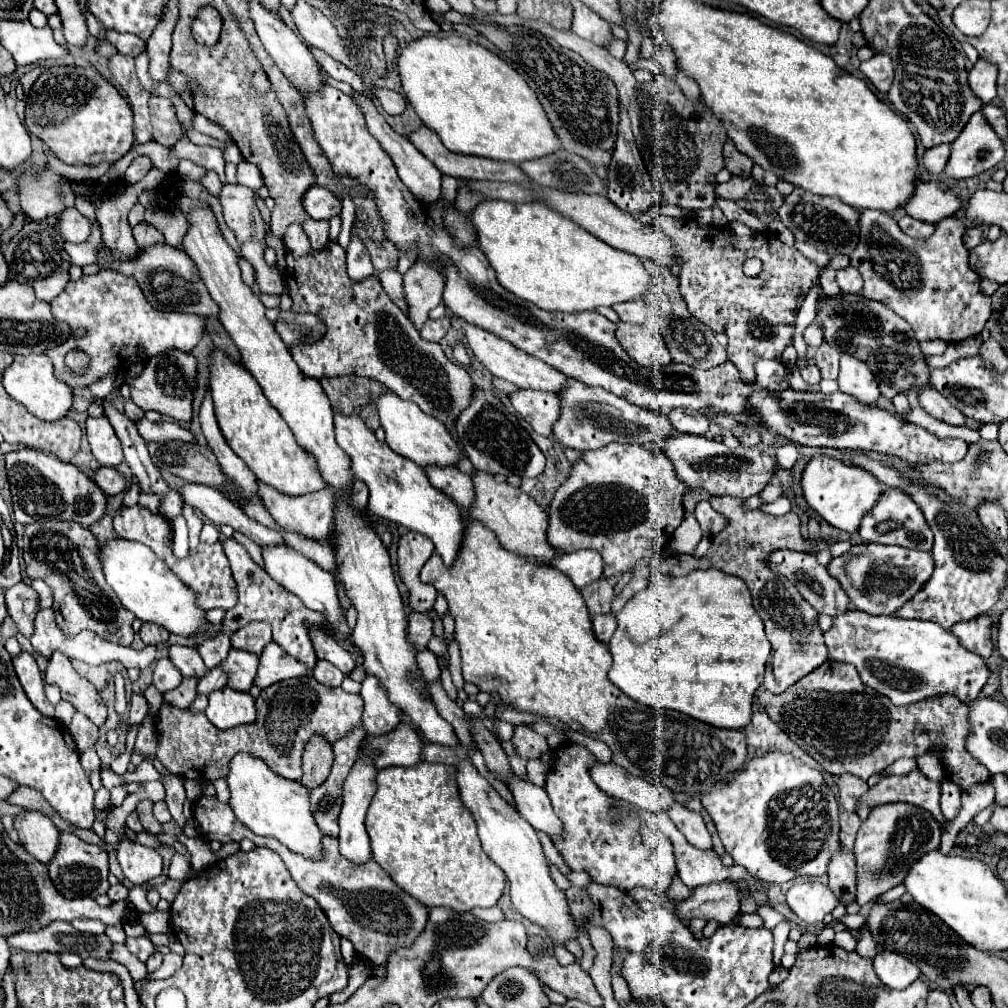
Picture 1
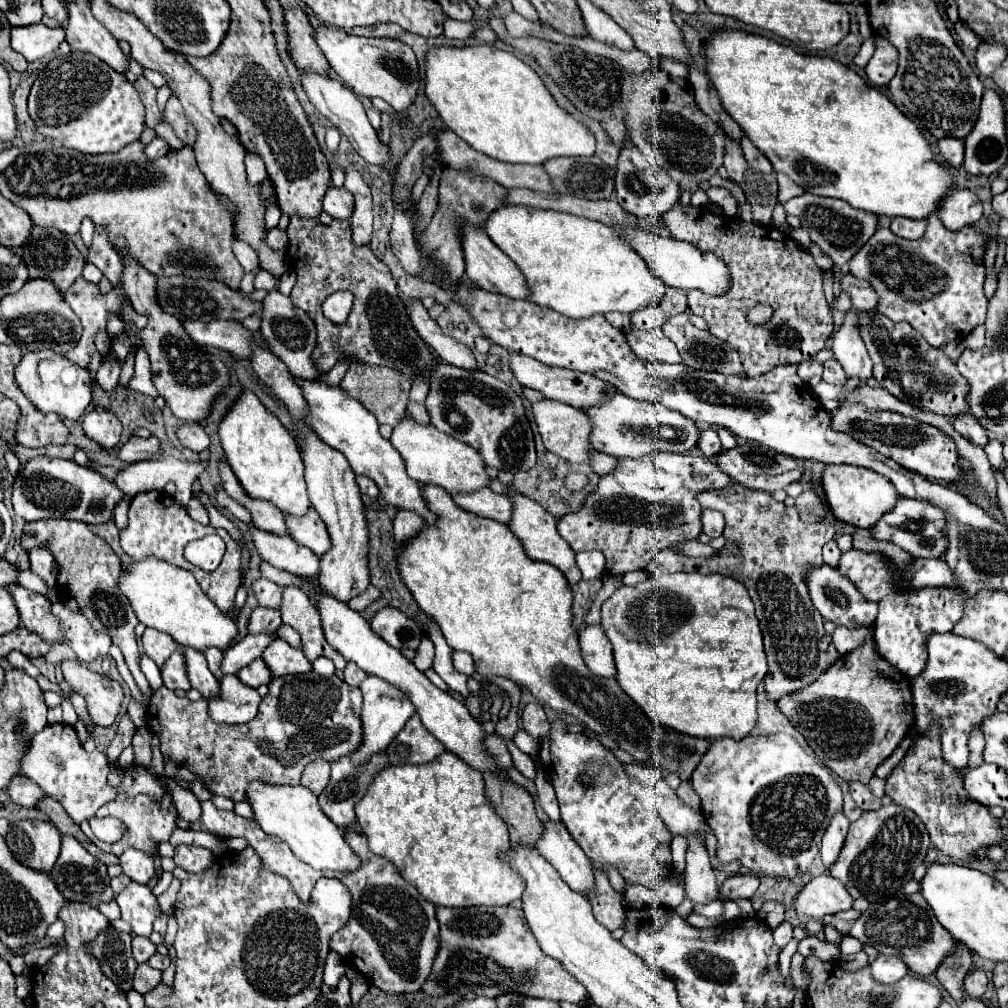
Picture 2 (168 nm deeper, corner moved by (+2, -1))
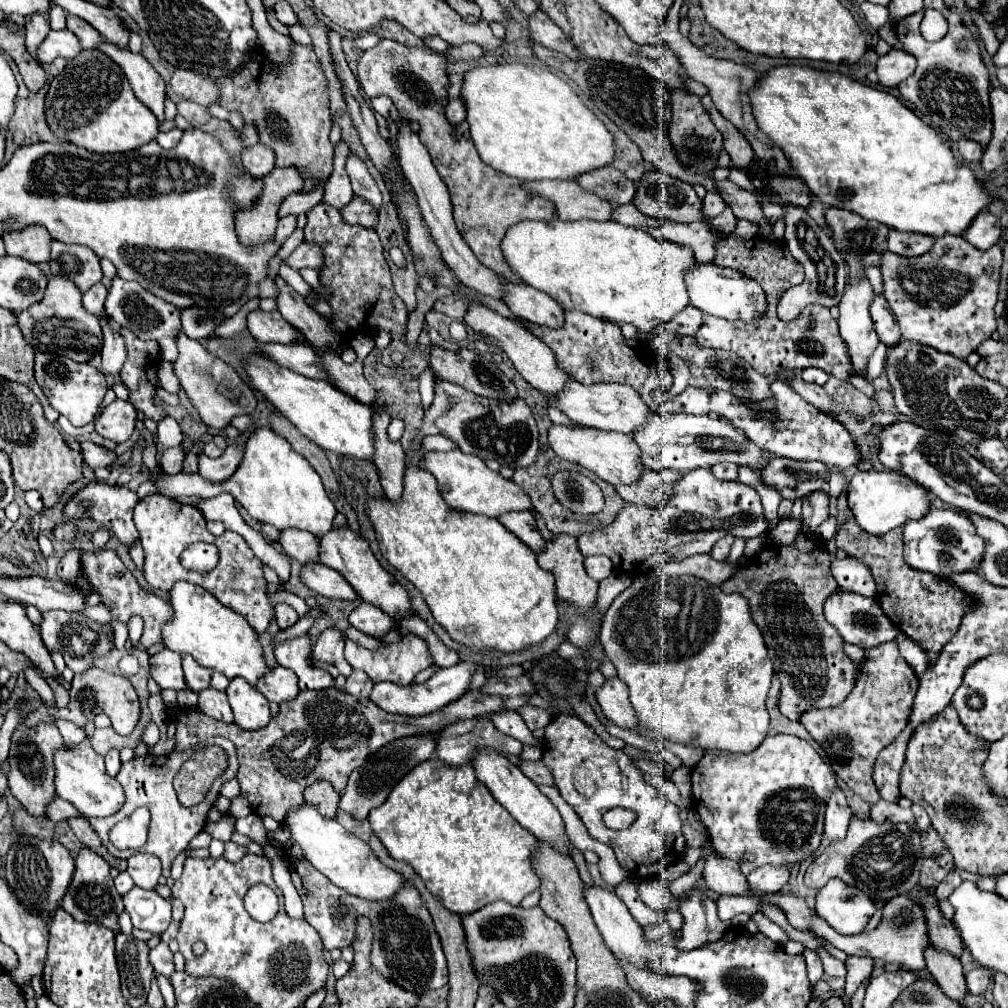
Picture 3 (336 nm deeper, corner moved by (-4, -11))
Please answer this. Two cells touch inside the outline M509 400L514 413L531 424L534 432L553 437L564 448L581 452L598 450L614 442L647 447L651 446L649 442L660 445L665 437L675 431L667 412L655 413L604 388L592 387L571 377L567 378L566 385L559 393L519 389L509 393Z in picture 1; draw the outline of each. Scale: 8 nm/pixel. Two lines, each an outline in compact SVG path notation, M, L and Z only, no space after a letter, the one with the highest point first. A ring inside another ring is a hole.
M571 377L567 378L566 385L556 395L559 397L560 415L552 424L552 437L564 448L586 452L614 442L649 447L649 442L660 445L665 437L675 431L667 412L655 413L607 392L604 388L592 387Z
M519 389L509 393L509 400L514 413L531 424L534 432L552 437L552 424L560 415L560 402L556 393Z

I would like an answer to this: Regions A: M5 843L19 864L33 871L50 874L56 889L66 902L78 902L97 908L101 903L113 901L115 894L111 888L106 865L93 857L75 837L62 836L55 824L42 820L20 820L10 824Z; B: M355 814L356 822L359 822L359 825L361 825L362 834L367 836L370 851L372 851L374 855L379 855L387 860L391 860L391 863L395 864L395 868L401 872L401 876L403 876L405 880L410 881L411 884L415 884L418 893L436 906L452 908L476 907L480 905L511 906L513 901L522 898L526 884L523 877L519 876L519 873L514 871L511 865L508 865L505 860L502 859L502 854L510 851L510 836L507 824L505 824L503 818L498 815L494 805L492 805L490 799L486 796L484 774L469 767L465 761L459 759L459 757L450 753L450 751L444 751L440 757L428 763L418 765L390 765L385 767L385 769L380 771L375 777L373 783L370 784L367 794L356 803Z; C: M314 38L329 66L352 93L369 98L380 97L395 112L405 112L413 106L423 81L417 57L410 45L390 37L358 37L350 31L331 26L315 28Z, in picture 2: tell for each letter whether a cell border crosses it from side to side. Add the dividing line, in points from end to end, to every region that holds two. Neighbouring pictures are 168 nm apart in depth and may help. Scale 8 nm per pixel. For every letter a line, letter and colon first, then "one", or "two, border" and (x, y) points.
A: two, border (62, 836), (59, 853), (50, 873)
B: one
C: one

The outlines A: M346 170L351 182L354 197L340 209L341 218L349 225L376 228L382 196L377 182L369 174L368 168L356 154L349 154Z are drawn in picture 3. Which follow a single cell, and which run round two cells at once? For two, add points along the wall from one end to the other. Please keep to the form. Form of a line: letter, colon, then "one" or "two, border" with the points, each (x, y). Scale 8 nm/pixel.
A: two, border (354, 196), (364, 198), (378, 211)

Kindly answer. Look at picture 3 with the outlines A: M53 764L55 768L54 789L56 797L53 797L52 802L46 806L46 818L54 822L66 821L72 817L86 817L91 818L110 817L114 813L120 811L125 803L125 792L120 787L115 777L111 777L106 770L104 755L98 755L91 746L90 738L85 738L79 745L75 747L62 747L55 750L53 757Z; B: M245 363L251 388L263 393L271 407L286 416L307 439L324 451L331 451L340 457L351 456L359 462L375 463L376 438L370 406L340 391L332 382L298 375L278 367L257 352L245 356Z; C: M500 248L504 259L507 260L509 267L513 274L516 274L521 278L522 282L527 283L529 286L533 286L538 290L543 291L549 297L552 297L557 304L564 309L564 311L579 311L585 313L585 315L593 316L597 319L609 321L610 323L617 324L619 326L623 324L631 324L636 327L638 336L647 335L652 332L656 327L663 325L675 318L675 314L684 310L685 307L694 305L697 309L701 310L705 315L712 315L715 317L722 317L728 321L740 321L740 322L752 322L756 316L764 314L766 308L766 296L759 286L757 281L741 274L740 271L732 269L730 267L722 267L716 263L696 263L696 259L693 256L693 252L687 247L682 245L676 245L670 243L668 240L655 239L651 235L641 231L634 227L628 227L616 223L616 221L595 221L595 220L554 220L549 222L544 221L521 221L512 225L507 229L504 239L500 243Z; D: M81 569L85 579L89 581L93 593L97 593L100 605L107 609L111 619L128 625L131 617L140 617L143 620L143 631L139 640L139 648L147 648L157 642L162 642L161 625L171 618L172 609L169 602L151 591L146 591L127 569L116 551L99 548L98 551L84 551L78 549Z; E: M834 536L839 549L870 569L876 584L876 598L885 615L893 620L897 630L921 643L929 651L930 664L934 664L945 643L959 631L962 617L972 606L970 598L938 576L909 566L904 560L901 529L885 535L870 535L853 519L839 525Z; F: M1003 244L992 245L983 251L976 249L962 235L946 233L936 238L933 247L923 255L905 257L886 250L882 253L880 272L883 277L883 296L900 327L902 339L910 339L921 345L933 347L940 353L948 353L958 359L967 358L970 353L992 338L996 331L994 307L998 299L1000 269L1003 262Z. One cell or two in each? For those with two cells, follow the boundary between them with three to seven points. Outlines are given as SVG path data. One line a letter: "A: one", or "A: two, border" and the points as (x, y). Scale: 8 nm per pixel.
A: two, border (56, 796), (60, 796), (69, 802), (80, 815)
B: one
C: two, border (696, 263), (683, 273), (684, 285), (690, 304)
D: one
E: one
F: one

